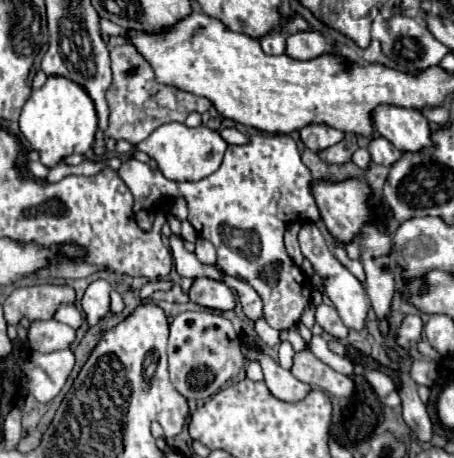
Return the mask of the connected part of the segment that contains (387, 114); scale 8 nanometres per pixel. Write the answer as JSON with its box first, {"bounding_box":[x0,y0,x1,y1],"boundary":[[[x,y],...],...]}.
{"bounding_box":[372,105,434,151],"boundary":[[[378,105],[372,111],[374,129],[386,137],[396,149],[420,151],[434,145],[430,139],[428,119],[418,109],[406,109],[398,105]]]}

